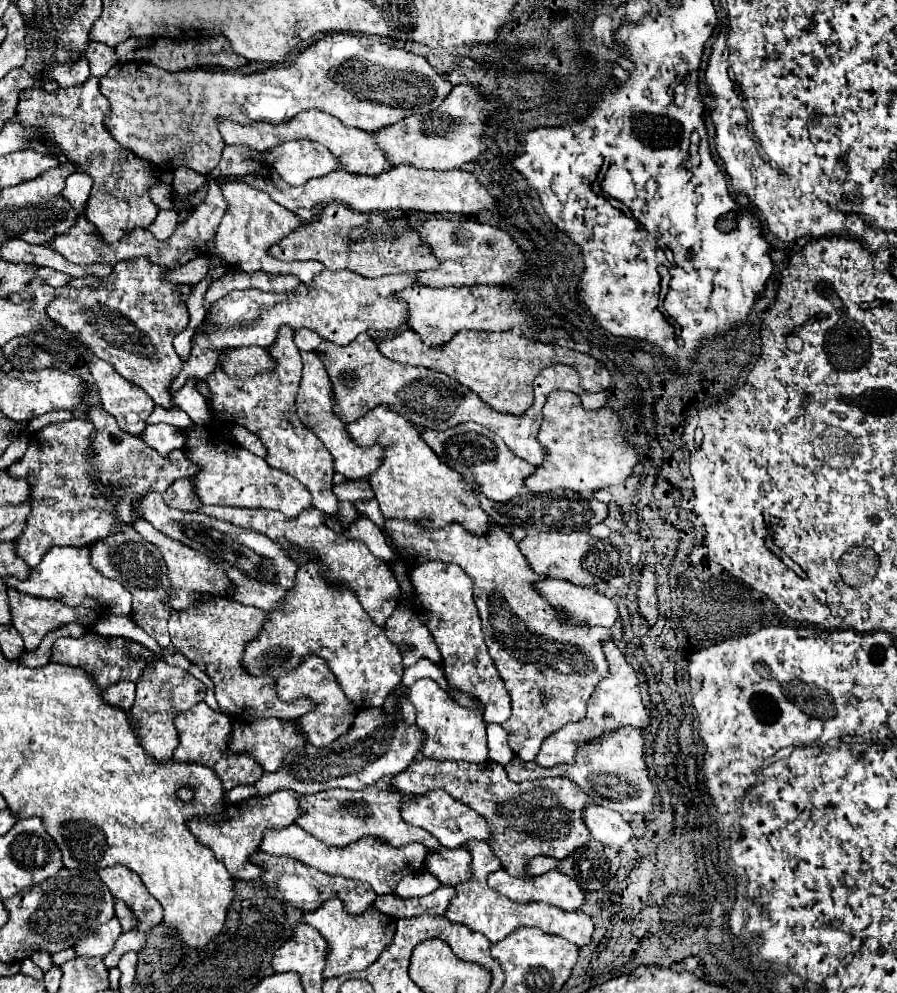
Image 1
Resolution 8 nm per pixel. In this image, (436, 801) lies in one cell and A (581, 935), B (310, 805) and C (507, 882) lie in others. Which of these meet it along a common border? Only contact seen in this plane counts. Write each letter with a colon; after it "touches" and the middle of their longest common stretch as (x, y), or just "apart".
A: touches (474, 839)
B: touches (419, 826)
C: apart

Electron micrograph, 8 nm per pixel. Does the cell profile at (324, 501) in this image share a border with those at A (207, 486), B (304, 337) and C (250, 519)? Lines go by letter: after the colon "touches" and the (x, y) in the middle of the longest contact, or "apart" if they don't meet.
A: touches (293, 477)
B: touches (295, 342)
C: touches (321, 511)

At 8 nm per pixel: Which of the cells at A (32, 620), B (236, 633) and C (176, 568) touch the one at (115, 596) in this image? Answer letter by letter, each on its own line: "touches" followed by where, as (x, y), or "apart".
A: touches (54, 599)
B: apart
C: apart

